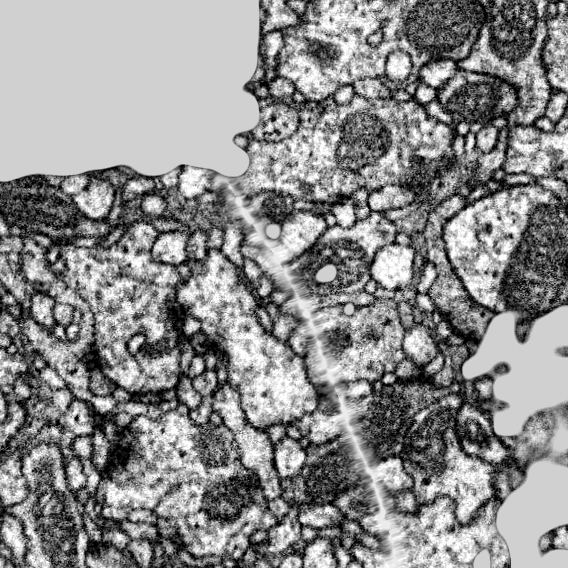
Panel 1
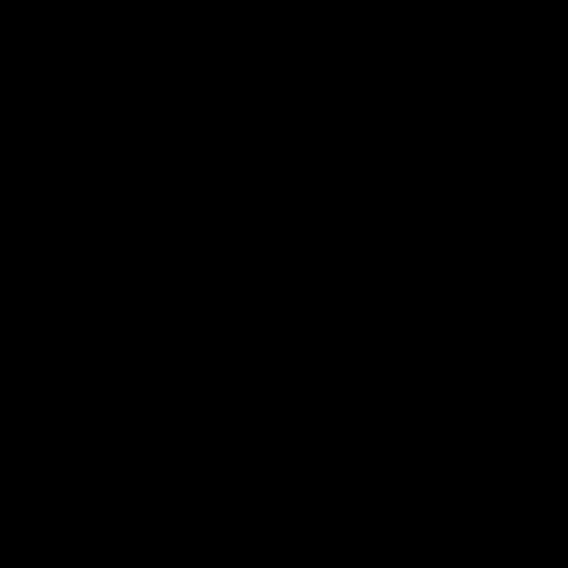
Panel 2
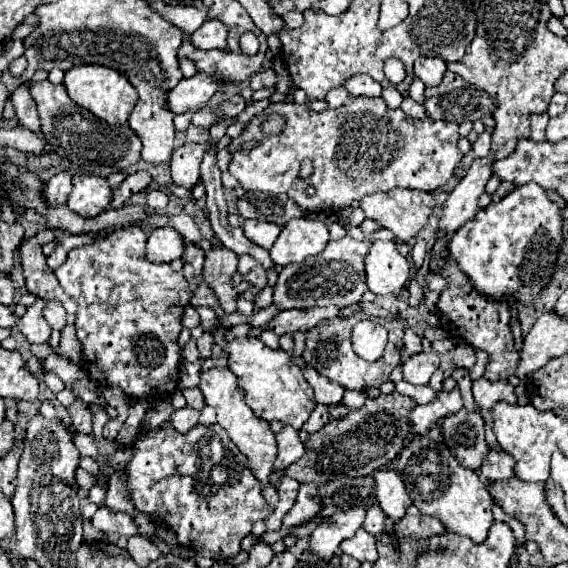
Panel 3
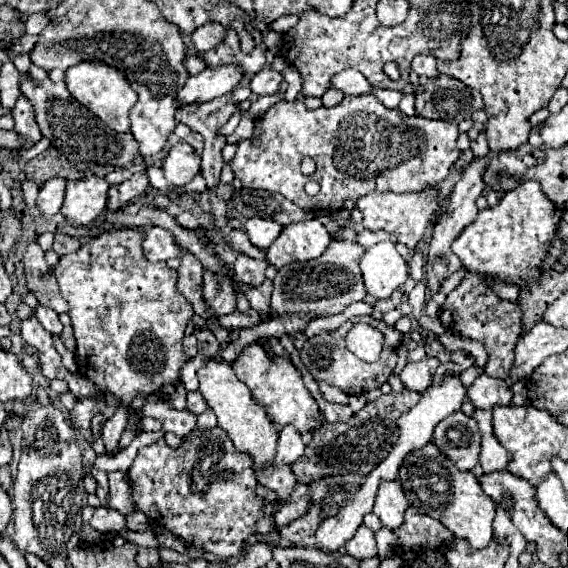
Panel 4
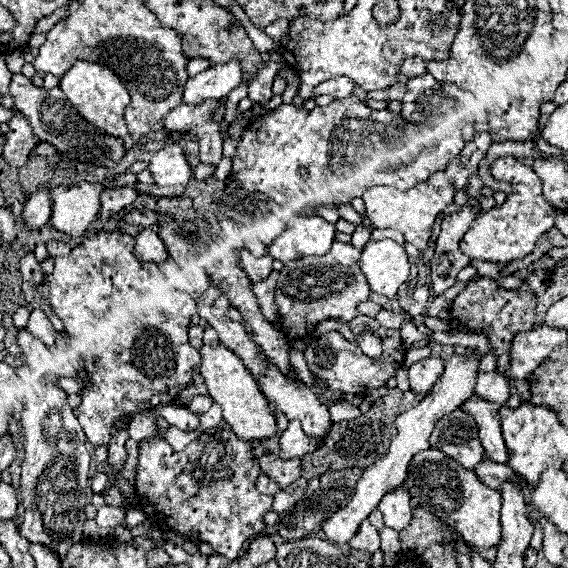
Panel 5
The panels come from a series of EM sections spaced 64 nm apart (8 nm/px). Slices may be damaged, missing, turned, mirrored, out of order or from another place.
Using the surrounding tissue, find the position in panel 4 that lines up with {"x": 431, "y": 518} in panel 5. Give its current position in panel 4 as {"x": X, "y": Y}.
{"x": 426, "y": 522}

